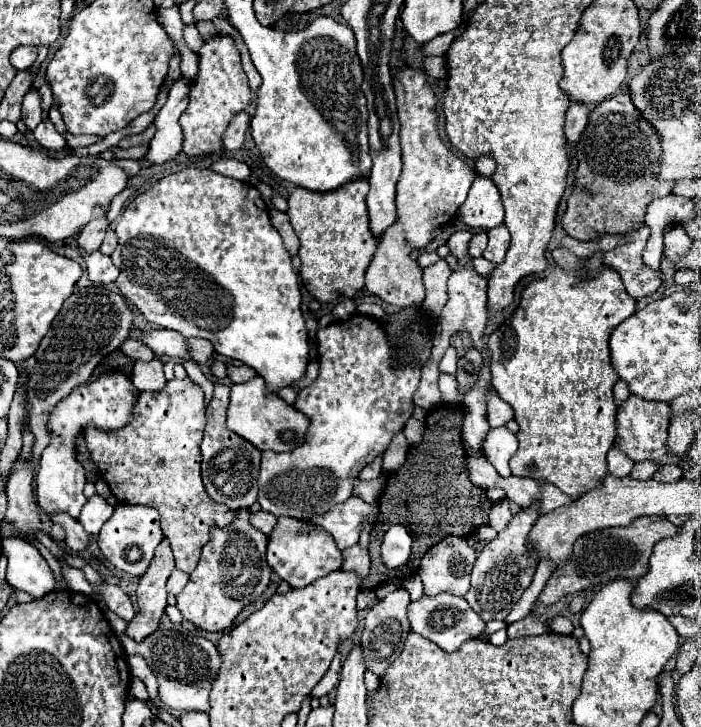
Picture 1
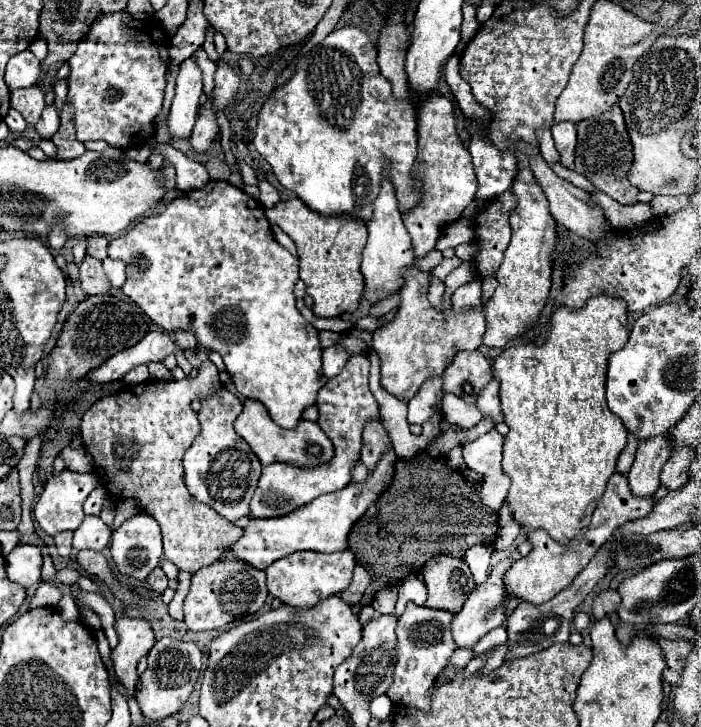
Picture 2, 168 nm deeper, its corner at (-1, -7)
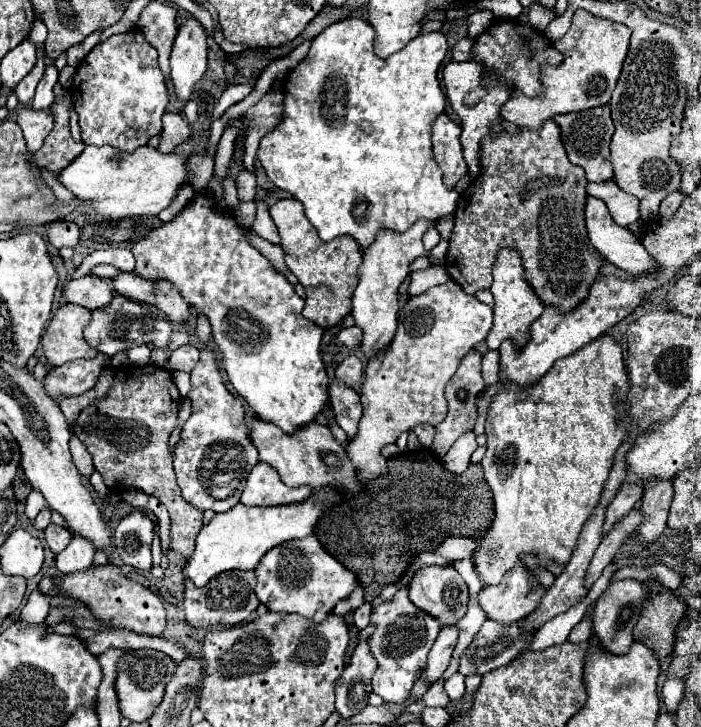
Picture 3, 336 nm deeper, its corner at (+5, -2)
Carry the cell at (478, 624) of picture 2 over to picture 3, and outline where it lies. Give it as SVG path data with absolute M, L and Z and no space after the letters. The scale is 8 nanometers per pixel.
M458 623L456 625L446 625L442 627L434 647L430 649L430 655L428 655L428 665L426 665L426 673L422 673L424 677L428 677L430 683L438 681L442 677L442 673L446 671L450 659L452 659L452 651L458 643Z

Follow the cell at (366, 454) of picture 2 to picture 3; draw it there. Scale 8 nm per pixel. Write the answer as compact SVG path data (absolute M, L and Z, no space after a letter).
M332 381L330 399L332 399L332 409L336 413L338 425L346 431L348 439L354 439L358 433L360 417L362 417L360 395L354 389L350 389L338 381Z

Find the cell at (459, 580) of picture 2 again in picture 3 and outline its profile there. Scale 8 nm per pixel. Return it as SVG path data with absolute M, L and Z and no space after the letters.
M424 565L416 571L416 575L412 577L410 583L410 601L434 615L440 625L452 625L456 621L462 619L462 615L466 613L466 603L468 603L468 585L464 583L462 575L452 567L452 565Z

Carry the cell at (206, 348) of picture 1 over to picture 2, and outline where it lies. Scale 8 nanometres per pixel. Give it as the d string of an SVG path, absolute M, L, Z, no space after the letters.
M176 332L176 342L180 350L196 350L196 336L192 332Z

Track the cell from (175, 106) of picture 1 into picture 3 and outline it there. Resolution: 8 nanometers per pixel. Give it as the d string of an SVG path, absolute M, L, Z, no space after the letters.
M188 19L176 35L172 57L172 85L178 101L190 101L206 71L206 31L196 19Z

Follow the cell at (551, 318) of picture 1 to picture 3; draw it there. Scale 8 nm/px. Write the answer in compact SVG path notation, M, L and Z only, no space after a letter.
M600 335L576 353L558 359L534 385L522 387L512 381L500 381L500 385L502 389L494 395L486 417L488 451L482 459L486 483L494 493L496 517L490 531L478 539L478 551L472 555L486 585L500 583L504 571L520 561L520 553L536 555L540 565L546 565L546 561L568 563L580 529L598 503L614 451L622 443L622 427L618 427L618 415L622 415L622 401L618 397L626 391L622 349L610 335Z

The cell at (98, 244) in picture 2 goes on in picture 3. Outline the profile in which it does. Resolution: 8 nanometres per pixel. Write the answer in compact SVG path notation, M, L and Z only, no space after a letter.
M54 221L48 229L48 241L54 247L78 247L80 245L80 227L72 221Z

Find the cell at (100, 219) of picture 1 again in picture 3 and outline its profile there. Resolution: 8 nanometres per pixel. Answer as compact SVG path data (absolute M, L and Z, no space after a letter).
M94 273L78 277L78 279L70 281L68 285L64 285L62 289L64 289L64 299L68 303L76 303L76 305L82 305L86 309L104 307L112 299L110 285Z

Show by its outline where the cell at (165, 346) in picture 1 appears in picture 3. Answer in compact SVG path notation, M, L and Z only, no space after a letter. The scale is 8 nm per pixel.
M96 353L96 357L92 359L74 359L60 367L54 367L44 377L46 395L56 403L60 403L60 399L66 395L82 395L96 385L100 371L104 371L108 365L110 355Z

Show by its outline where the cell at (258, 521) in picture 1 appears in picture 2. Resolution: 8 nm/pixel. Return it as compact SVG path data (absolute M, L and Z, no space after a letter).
M206 360L196 378L184 378L180 382L176 380L146 380L138 386L124 388L118 396L104 396L96 404L92 404L90 410L84 412L80 434L84 438L84 446L88 454L94 460L94 470L100 474L100 480L106 488L106 492L112 498L136 498L140 502L140 510L154 516L162 528L164 538L164 554L180 568L190 574L198 572L204 566L214 564L222 550L236 542L242 536L242 528L234 526L232 522L224 520L220 514L216 514L206 504L194 500L184 484L184 468L182 468L182 456L186 448L192 444L192 440L200 434L200 422L196 412L190 408L192 400L200 400L200 396L210 394L212 390L220 388L218 370L216 366Z

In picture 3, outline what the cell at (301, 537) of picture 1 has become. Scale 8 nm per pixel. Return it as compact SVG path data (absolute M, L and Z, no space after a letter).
M314 535L274 547L274 551L268 551L262 557L262 563L258 563L254 571L258 577L256 597L270 611L298 613L314 621L322 621L324 615L332 611L340 599L346 599L358 583L354 573L338 563Z

